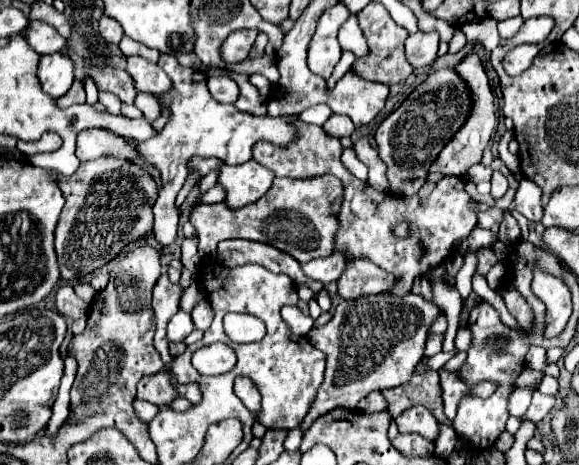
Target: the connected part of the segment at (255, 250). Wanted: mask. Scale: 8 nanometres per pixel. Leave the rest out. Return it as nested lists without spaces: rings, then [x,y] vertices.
[[[244,239],[220,241],[218,243],[218,261],[226,267],[256,263],[256,265],[270,269],[272,273],[288,275],[296,285],[310,287],[314,291],[314,295],[318,295],[318,291],[322,289],[322,283],[312,281],[310,277],[304,275],[302,265],[292,255],[288,255],[272,245],[266,245],[266,243],[244,241]]]

